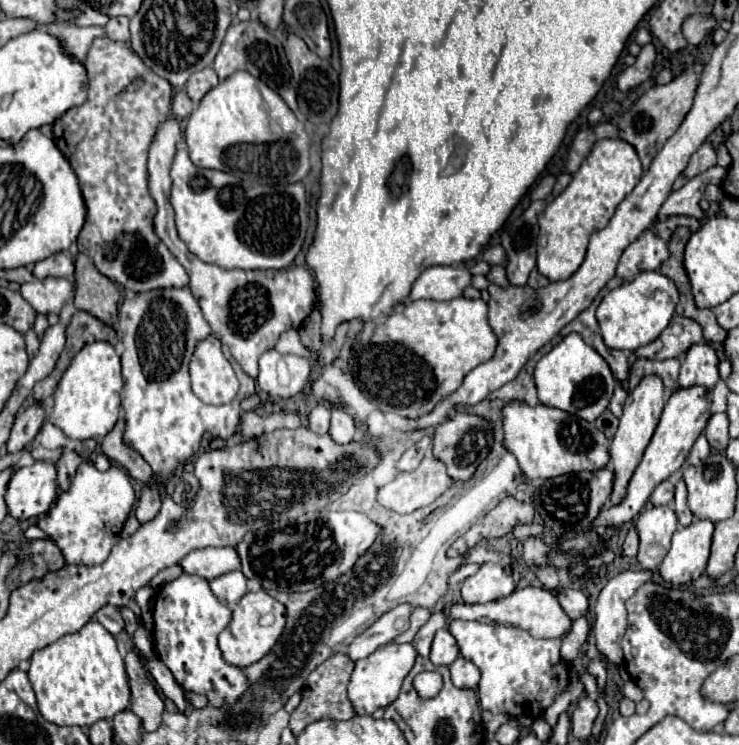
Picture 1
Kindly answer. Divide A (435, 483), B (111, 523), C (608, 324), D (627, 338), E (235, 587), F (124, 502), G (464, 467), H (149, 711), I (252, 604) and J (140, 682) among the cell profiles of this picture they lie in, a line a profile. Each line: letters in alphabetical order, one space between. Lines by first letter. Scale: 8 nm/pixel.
A
B F
C D
E
G
H J
I

